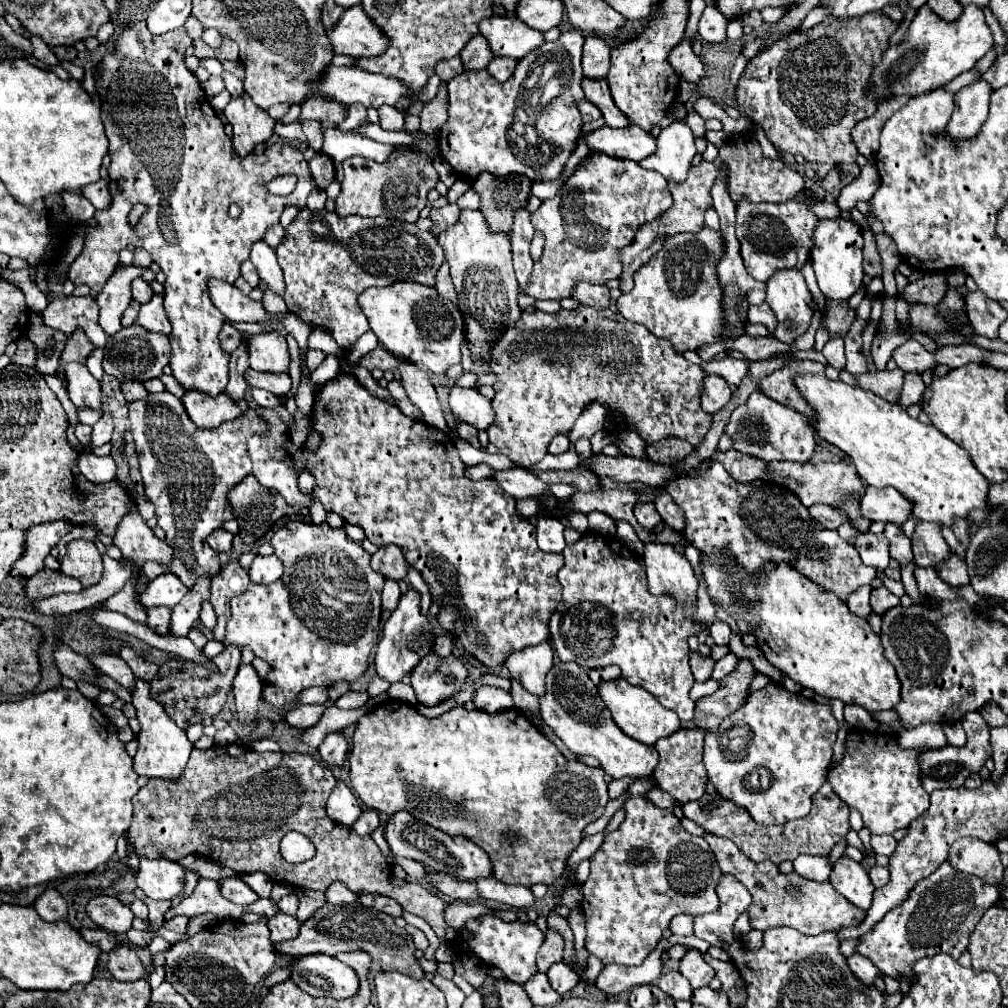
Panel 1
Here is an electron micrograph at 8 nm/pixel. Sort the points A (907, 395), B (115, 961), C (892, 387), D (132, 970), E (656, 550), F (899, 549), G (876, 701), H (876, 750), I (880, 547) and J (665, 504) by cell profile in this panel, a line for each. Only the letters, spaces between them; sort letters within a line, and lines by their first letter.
A
B D
C
E
F
G
H
I
J

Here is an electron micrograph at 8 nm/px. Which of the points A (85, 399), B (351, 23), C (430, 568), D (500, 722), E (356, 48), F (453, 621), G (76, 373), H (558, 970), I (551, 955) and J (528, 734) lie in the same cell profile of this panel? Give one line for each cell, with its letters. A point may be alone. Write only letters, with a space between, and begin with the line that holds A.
A G
B E
C F
D J
H
I

